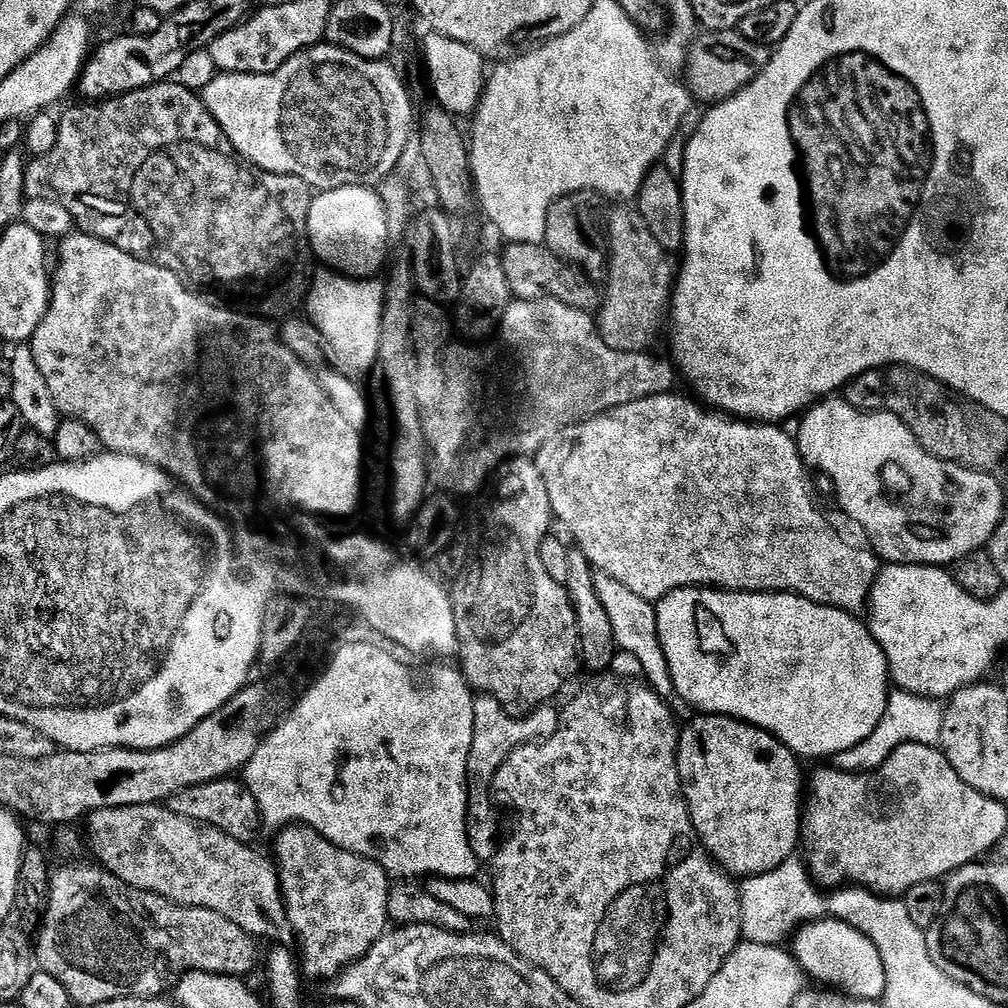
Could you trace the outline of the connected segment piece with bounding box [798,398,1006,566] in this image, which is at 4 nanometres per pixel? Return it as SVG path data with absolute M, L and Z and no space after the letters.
M825 398L807 409L803 413L802 419L804 421L800 424L800 436L798 435L800 455L813 469L821 468L832 479L832 484L836 487L836 496L840 499L845 514L854 523L861 524L868 531L868 536L872 539L873 544L871 547L881 561L888 564L952 566L966 554L981 551L987 545L988 539L994 534L994 530L998 530L998 526L1006 514L1006 508L1004 508L1004 488L995 480L995 475L992 472L978 472L975 468L964 468L960 464L951 464L949 460L940 460L937 456L931 456L917 442L916 436L908 429L908 425L896 415L895 411L863 412L847 404L843 398Z

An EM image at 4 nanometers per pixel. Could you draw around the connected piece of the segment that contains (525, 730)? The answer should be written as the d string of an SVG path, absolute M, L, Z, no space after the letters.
M481 695L474 703L474 738L468 759L469 779L492 777L502 766L509 752L518 750L523 744L534 744L548 740L560 729L561 709L556 706L541 706L527 714L513 714L499 700Z

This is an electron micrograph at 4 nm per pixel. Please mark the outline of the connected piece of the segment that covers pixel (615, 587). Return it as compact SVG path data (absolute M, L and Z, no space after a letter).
M611 578L597 579L596 593L610 618L610 626L614 630L617 649L634 654L635 658L638 658L647 683L657 692L671 693L673 691L672 676L668 673L668 663L660 645L655 607L649 601L638 598L638 594L634 594L634 590L622 586L622 582Z

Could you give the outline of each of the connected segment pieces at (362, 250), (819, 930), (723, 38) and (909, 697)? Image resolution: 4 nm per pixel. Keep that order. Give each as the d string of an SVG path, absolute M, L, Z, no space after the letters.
M357 182L355 184L335 185L323 189L313 197L308 211L308 239L312 244L315 257L330 263L331 267L360 278L371 277L384 264L388 254L388 236L390 234L391 219L384 203L383 195L371 185Z
M823 918L807 923L795 933L790 951L805 977L817 980L817 985L853 996L856 1000L884 1000L886 966L878 946L866 934L859 932L847 919Z
M712 30L704 35L693 43L687 53L686 87L697 101L702 100L706 106L715 106L721 100L729 100L741 92L768 65L770 52L765 45L750 42L736 30Z
M893 691L888 697L888 708L885 710L880 725L861 744L834 757L835 767L845 772L870 772L881 768L903 744L940 744L940 735L944 725L944 708L935 699L926 696L915 696L913 692Z

